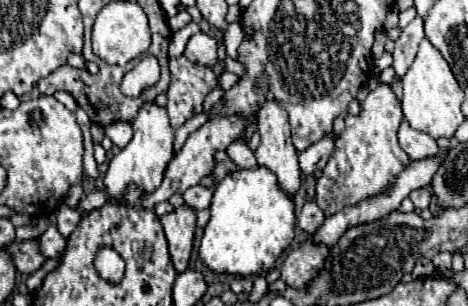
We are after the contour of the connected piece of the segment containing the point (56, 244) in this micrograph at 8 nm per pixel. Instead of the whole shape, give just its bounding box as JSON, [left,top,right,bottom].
[40,215,66,257]

